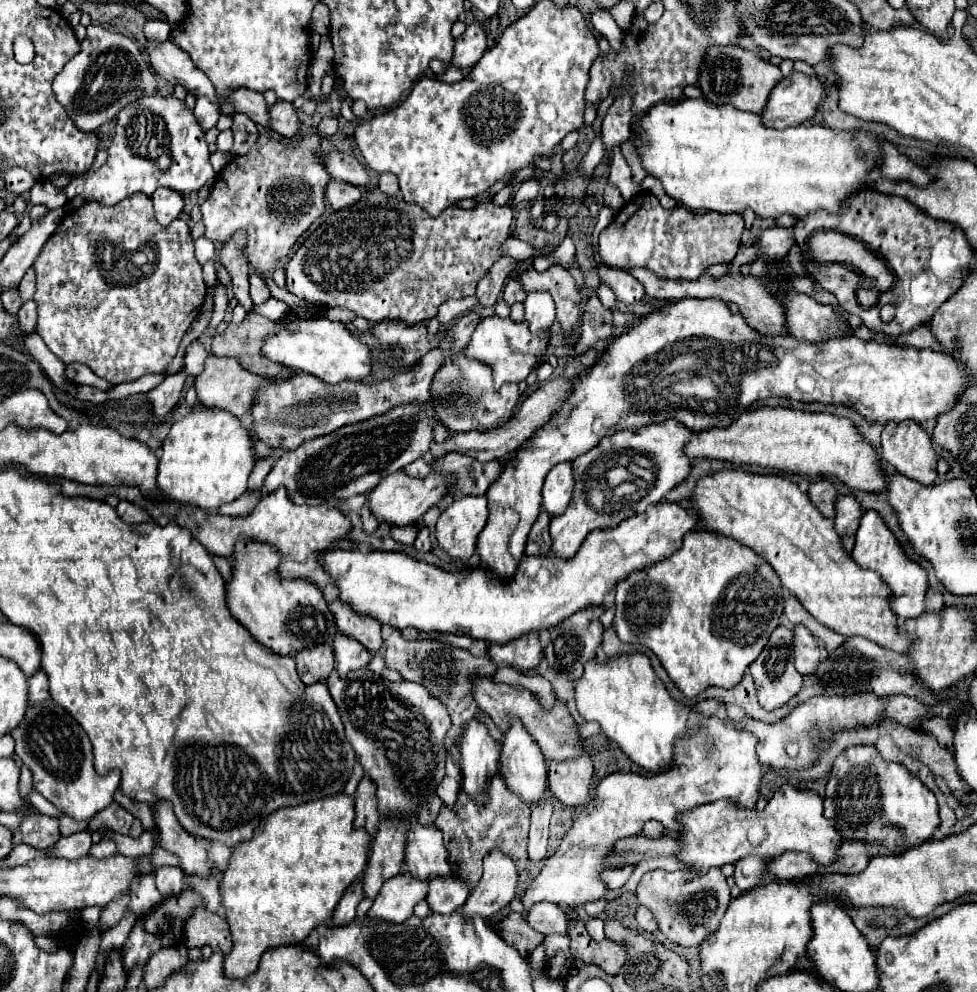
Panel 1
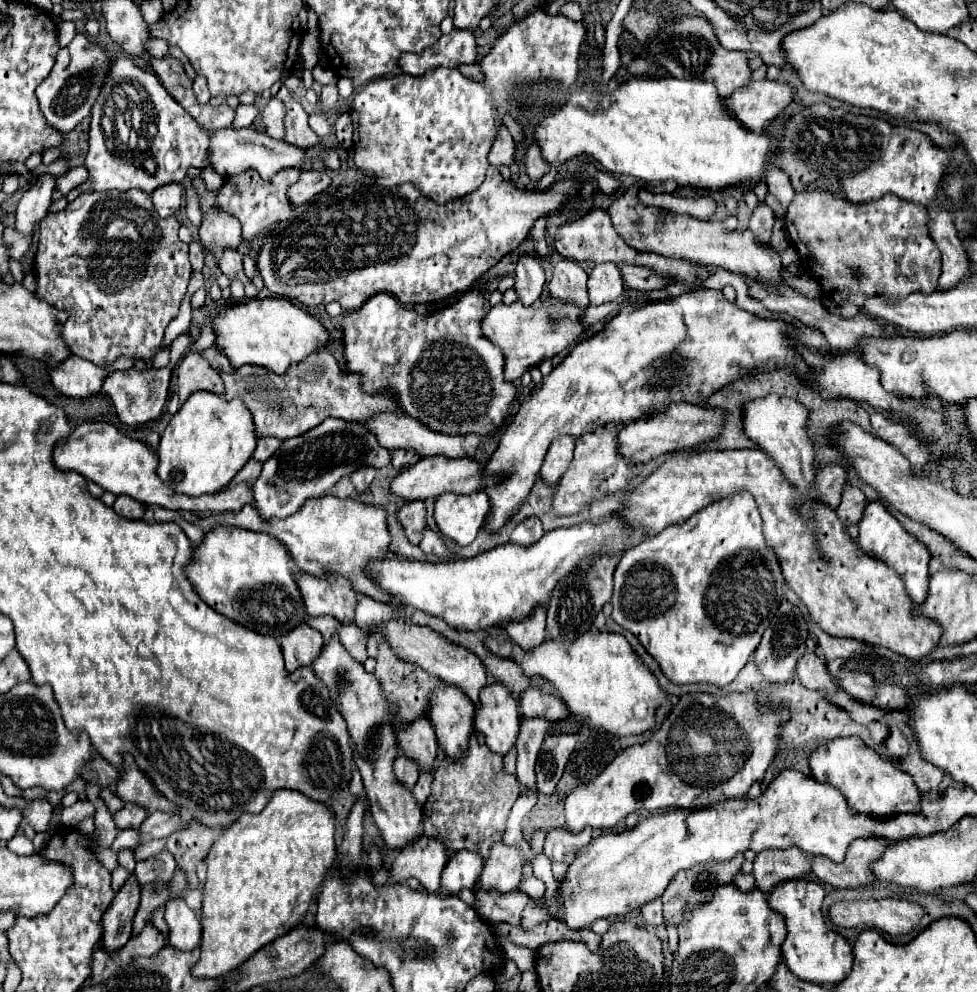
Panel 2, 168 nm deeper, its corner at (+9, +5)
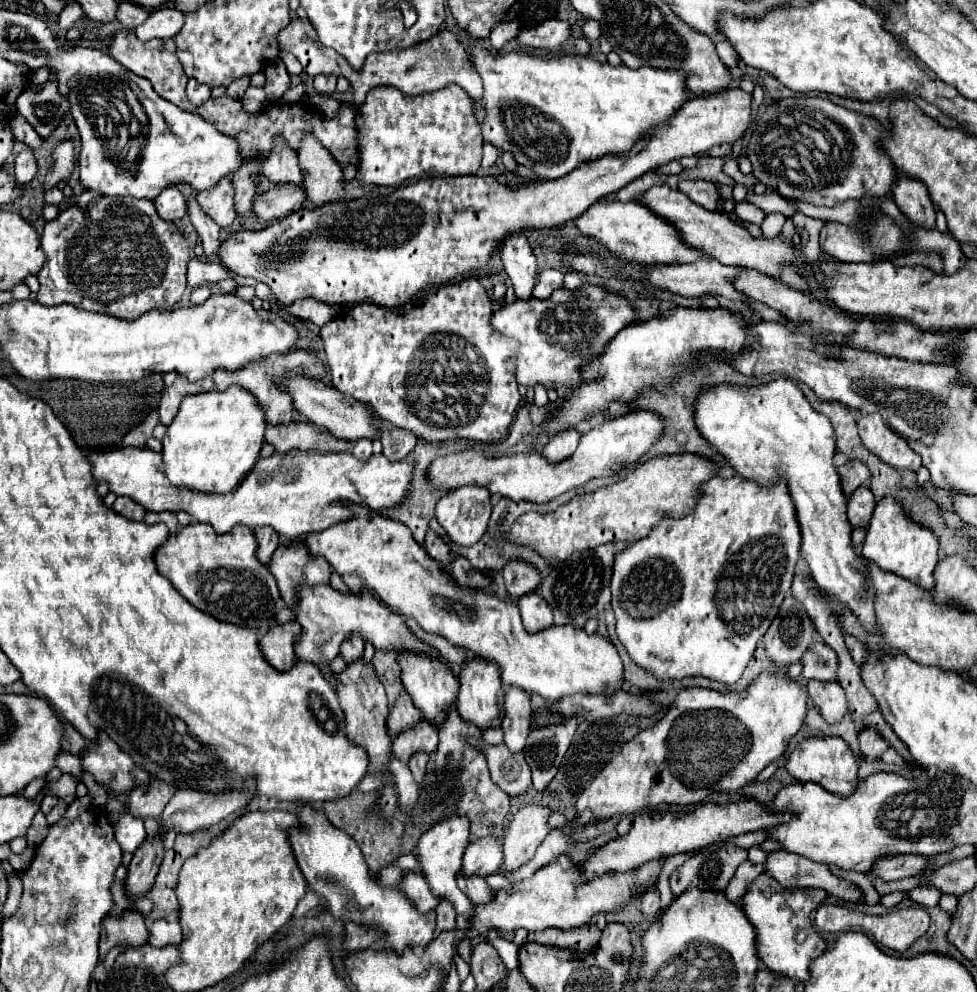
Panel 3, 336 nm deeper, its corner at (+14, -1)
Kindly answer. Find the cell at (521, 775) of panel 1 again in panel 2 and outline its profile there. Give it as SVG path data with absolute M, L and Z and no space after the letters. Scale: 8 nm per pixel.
M489 684L481 692L481 708L475 714L475 728L485 734L487 746L499 756L507 756L519 738L521 716L517 702L503 684Z

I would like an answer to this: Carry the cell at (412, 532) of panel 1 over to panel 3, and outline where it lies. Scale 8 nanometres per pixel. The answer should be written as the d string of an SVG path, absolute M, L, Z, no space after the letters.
M428 530L428 534L424 539L424 547L426 552L434 558L434 560L438 560L438 562L442 562L442 564L448 564L448 562L452 562L454 560L454 554L450 552L450 548L448 548L448 544L444 542L440 542L442 539L438 534L434 532L434 530Z

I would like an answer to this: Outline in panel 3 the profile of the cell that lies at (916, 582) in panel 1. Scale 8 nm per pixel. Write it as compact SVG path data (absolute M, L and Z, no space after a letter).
M894 496L882 498L876 504L862 554L882 570L894 572L910 582L920 584L926 590L934 588L934 568L938 564L938 536L930 528L912 520L902 508L902 502Z

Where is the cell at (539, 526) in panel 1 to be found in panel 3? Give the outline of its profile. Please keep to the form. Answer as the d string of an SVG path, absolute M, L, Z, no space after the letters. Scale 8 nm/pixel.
M510 562L502 570L506 590L512 598L522 598L540 586L538 570L526 562Z

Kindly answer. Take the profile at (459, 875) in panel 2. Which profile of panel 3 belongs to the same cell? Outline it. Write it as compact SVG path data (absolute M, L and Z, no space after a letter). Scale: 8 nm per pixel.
M480 838L470 842L464 856L464 876L488 876L502 866L502 838Z

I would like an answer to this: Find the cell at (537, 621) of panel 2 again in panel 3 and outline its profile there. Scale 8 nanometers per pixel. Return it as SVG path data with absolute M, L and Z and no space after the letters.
M532 592L526 598L518 602L524 628L530 632L540 632L548 626L552 626L552 610L546 606L546 600L540 592Z

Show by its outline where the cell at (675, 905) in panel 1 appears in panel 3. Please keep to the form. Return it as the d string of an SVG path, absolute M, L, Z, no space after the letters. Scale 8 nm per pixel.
M728 844L722 848L708 848L692 854L670 878L674 896L688 888L722 892L732 880L736 868L748 858L748 850Z

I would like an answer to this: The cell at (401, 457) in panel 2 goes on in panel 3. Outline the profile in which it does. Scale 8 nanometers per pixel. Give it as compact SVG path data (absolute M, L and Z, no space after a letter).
M388 426L382 432L380 440L382 440L382 446L384 446L382 454L390 460L402 460L418 444L418 438L414 434L410 434L410 430L402 430L402 428L396 428L396 426Z

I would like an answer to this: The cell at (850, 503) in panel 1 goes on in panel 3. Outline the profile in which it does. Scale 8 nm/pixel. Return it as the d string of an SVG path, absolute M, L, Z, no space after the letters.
M860 486L850 498L848 498L848 520L850 524L856 526L868 526L870 518L874 514L874 506L876 506L876 498L874 494L868 490L868 486Z

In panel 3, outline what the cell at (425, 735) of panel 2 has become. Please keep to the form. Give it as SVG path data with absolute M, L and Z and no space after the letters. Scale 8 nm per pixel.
M402 690L402 694L398 696L398 700L394 702L394 706L390 708L388 712L388 718L386 718L386 726L390 732L400 732L408 726L412 726L414 722L418 722L420 718L420 710L414 706L410 694L406 690Z

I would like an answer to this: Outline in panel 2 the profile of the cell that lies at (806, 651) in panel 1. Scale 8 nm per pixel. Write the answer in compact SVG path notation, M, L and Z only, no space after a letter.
M805 652L797 664L795 664L795 672L801 680L801 684L805 688L811 688L811 690L825 690L825 688L835 688L835 682L833 678L827 674L825 670L825 664L821 658L817 658L815 652Z

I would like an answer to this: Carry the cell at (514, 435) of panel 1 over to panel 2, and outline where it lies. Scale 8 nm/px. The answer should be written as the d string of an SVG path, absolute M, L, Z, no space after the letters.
M379 414L371 420L365 422L367 430L371 430L373 434L377 434L379 444L383 444L389 450L413 450L419 456L453 456L453 458L469 458L471 454L465 450L463 440L465 436L451 436L451 434L443 434L443 432L435 432L425 428L423 424L419 424L419 420L411 418L411 416L395 416L395 414Z

